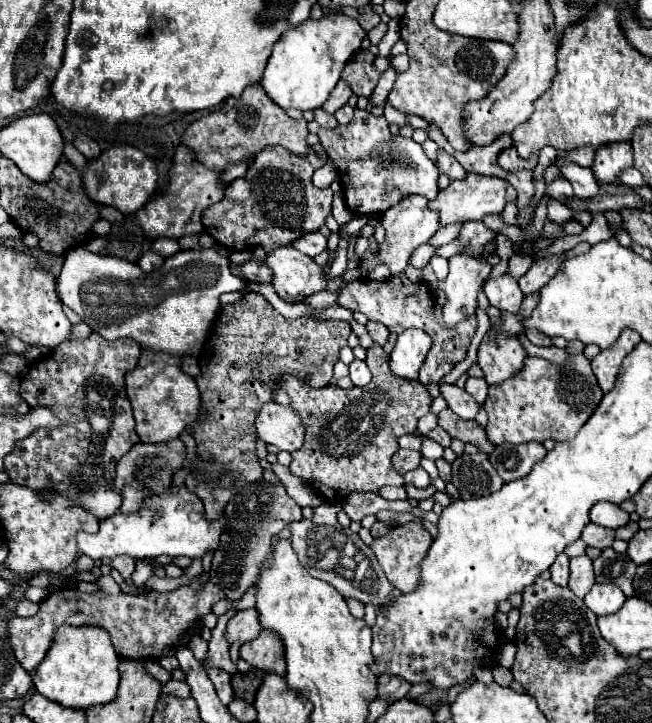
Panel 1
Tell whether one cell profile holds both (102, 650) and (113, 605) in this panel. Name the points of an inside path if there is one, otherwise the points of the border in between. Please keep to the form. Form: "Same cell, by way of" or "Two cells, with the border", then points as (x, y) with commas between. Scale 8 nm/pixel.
Two cells, with the border (48, 653), (50, 646), (54, 643), (54, 636), (58, 628), (63, 627), (63, 625), (77, 627), (92, 625), (103, 628), (108, 632), (120, 660)

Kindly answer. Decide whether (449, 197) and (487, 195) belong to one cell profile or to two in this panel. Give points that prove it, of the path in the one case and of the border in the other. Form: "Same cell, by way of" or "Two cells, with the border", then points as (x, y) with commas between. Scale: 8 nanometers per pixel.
Same cell, by way of (468, 201)

